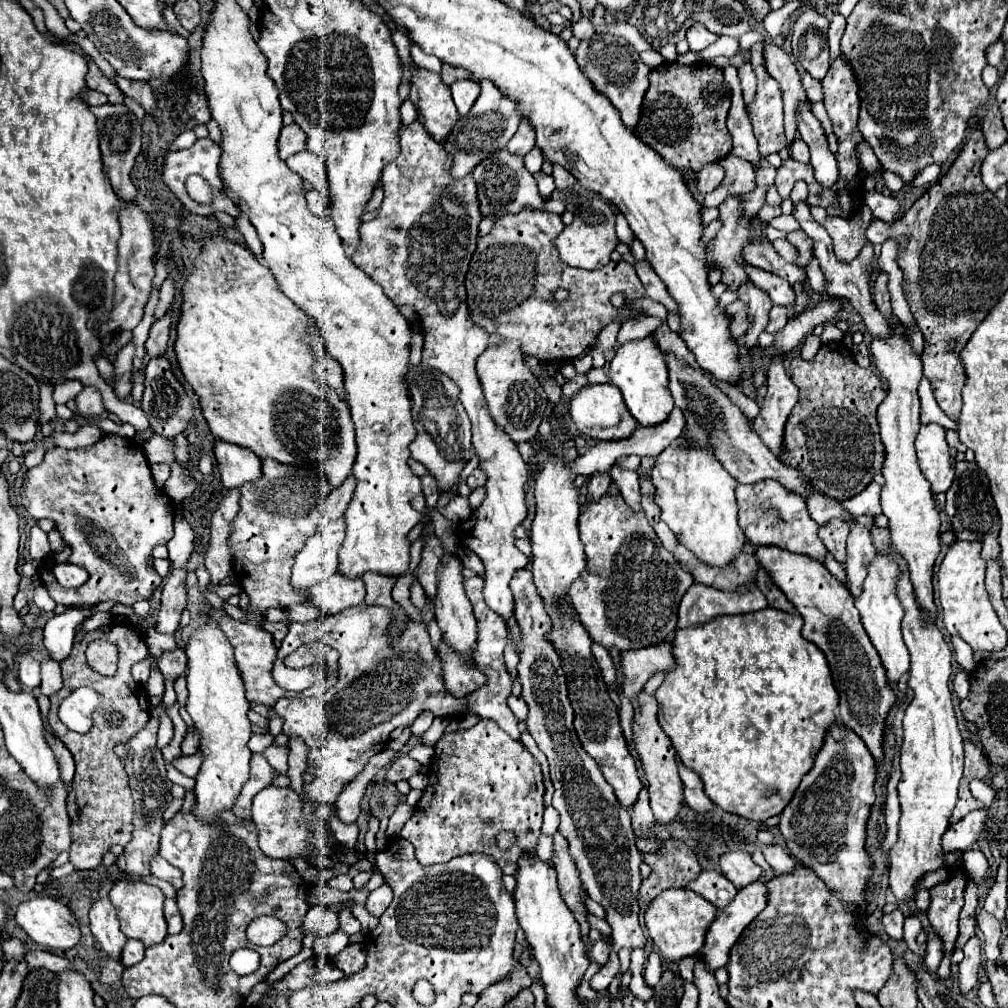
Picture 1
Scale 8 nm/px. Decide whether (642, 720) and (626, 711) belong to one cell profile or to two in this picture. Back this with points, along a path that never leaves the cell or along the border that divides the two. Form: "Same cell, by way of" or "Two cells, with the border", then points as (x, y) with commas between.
Two cells, with the border (635, 706), (635, 714), (633, 714), (633, 742), (635, 742), (635, 750), (637, 750), (637, 756), (641, 760), (641, 766), (643, 766), (645, 775)

